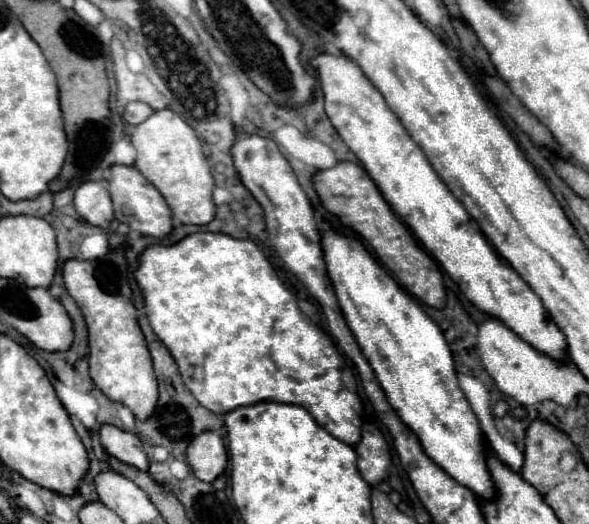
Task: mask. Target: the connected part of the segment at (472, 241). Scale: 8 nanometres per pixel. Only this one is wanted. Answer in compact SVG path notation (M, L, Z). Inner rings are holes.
M319 53L313 57L311 67L317 69L325 99L325 113L339 137L361 161L391 209L461 287L465 297L483 313L503 319L511 331L535 349L547 351L553 359L565 359L565 335L547 319L541 299L495 251L479 225L475 225L475 219L471 219L465 207L451 195L449 187L439 179L423 155L421 147L407 135L399 117L389 111L383 95L379 95L379 91L363 75L361 67L345 55L331 53Z

